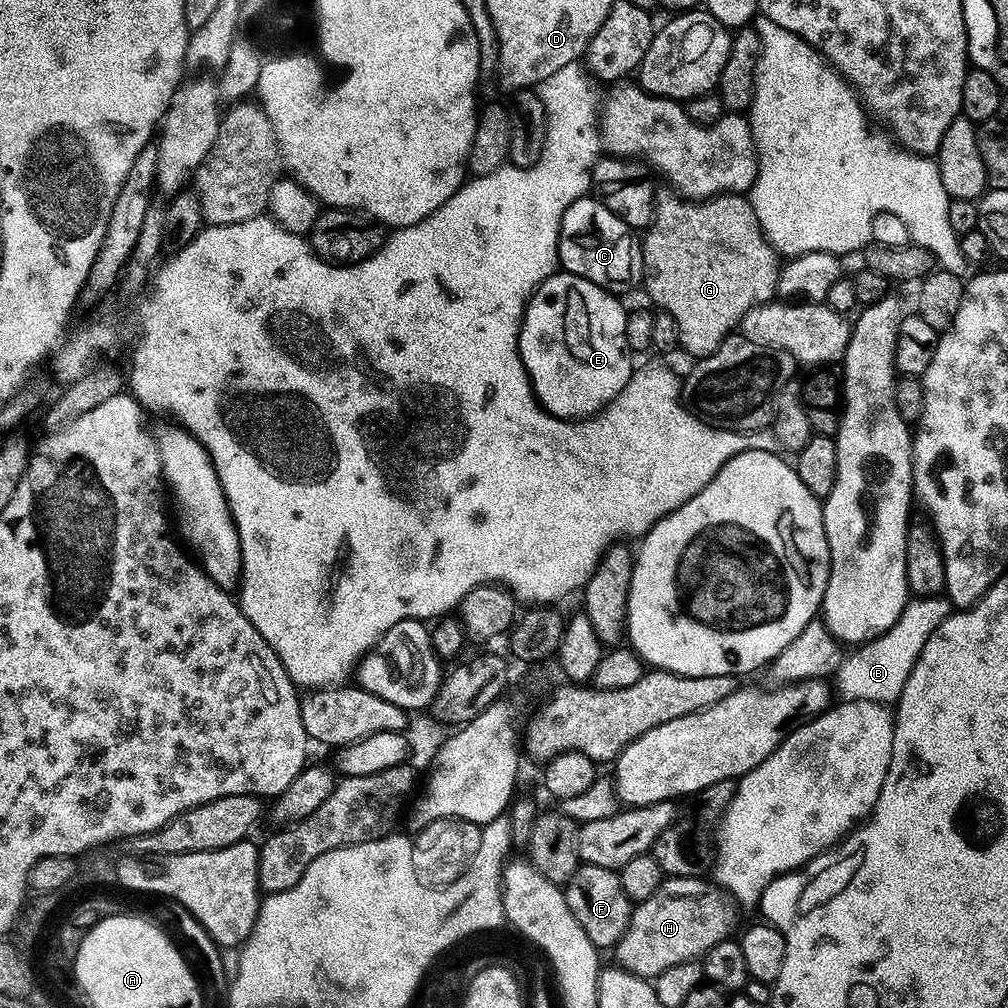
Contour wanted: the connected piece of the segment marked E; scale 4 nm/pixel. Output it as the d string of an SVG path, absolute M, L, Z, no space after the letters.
M563 270L553 272L550 278L543 280L536 289L532 291L532 297L524 308L524 319L520 322L520 333L518 334L518 350L522 358L522 366L528 375L528 381L540 402L540 407L549 412L551 416L558 416L562 420L579 420L596 415L601 408L605 408L610 400L613 400L626 386L626 382L632 377L634 363L630 357L630 349L627 344L626 326L629 313L619 304L617 297L604 288L599 288L594 282L590 282L581 276L575 276Z

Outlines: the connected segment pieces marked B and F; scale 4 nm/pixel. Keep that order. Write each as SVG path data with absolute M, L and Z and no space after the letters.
M913 597L902 614L882 635L865 641L849 651L834 673L837 693L846 700L874 701L885 706L900 699L901 692L921 656L922 648L938 625L952 614L954 606L948 597Z
M581 863L562 889L566 898L566 906L570 906L570 914L578 918L578 926L586 930L586 938L590 938L590 942L594 942L598 950L615 949L630 922L634 907L626 890L622 890L619 871Z

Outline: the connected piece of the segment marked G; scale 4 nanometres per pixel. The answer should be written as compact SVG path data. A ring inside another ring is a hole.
M662 184L657 187L655 196L655 214L652 215L652 223L648 225L642 236L642 259L644 261L644 270L642 273L642 288L648 291L648 296L657 305L659 311L670 314L670 318L674 318L676 328L680 332L680 344L682 348L692 355L692 358L709 356L714 350L718 350L718 346L729 339L731 328L735 329L744 315L751 308L759 304L769 303L777 295L776 287L778 286L778 278L782 267L781 257L776 249L772 247L764 237L764 232L760 228L757 215L754 212L752 201L749 197L741 193L724 193L722 195L713 196L711 199L694 201L683 198L676 193L669 185Z

